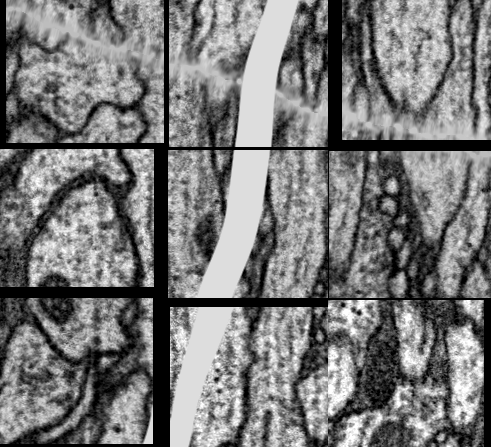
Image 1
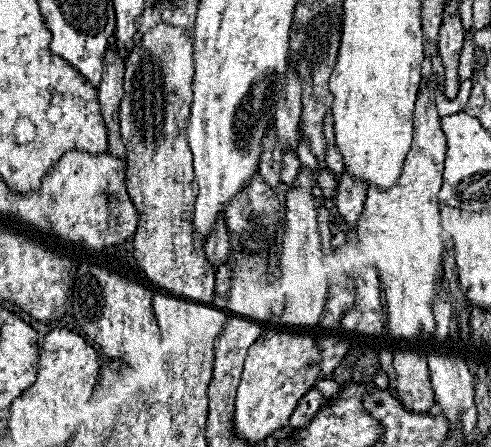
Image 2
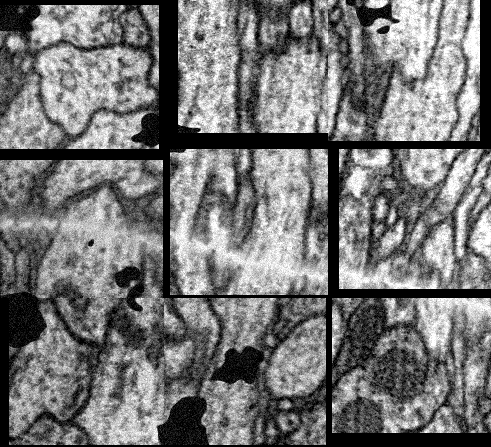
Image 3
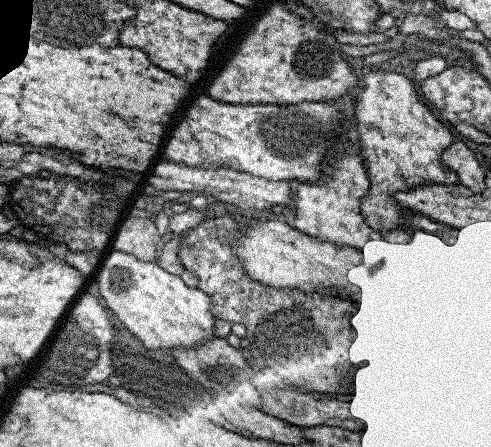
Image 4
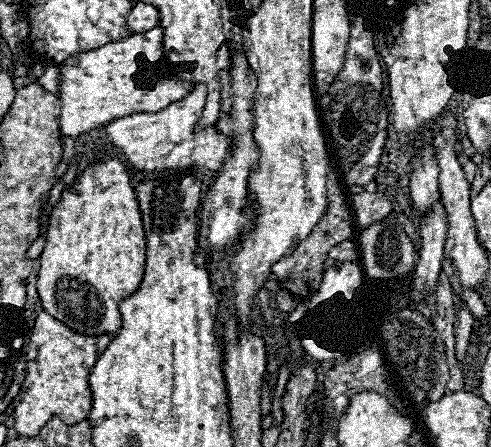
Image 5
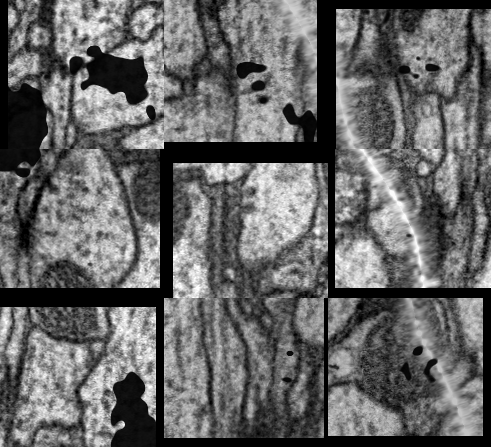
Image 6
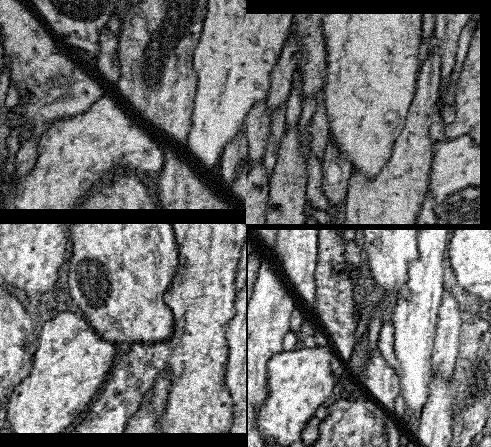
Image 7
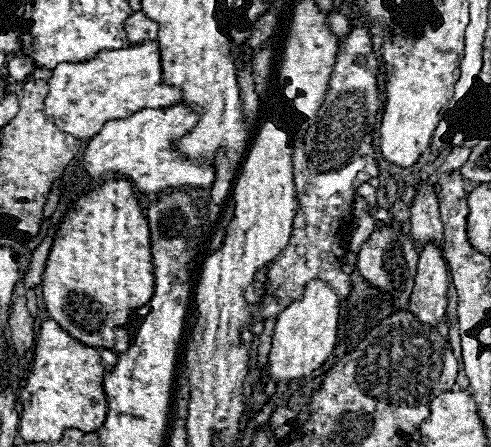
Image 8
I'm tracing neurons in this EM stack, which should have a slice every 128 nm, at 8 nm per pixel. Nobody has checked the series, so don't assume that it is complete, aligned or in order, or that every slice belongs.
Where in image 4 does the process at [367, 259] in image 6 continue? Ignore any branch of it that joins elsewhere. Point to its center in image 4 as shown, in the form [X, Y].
[156, 307]

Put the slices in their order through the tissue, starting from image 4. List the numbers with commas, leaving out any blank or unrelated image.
4, 6, 5, 8, 3, 1, 7, 2

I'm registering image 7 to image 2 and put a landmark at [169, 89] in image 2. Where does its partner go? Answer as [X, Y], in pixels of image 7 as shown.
[172, 77]

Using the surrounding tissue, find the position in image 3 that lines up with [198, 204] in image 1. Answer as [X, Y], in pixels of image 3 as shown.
[206, 198]

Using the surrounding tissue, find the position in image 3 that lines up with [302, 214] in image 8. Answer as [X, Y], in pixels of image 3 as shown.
[317, 221]

